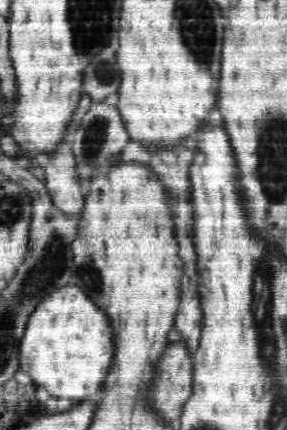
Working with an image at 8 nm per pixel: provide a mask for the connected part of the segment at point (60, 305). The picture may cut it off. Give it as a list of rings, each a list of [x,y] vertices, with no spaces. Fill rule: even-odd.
[[[78,286],[54,290],[40,301],[29,317],[20,343],[21,371],[28,374],[33,387],[45,387],[50,397],[80,400],[95,398],[101,392],[113,359],[112,327],[104,312]]]

